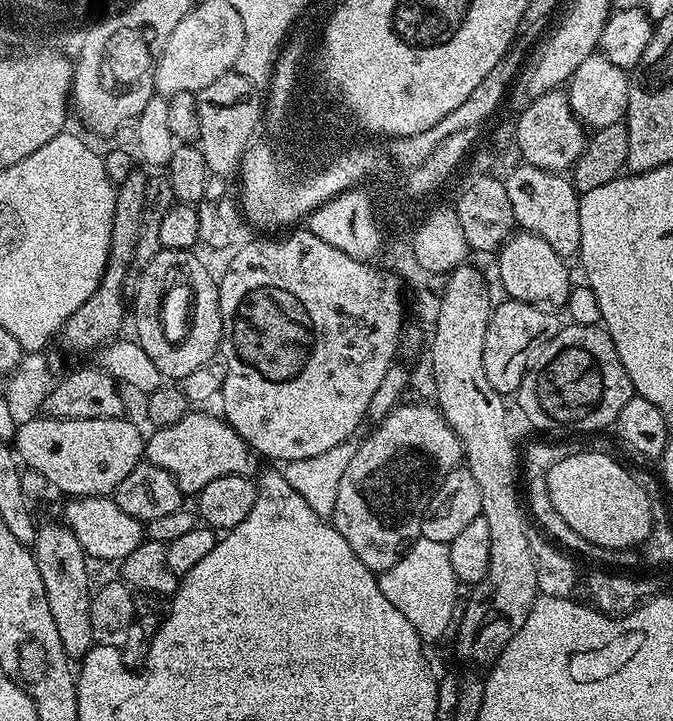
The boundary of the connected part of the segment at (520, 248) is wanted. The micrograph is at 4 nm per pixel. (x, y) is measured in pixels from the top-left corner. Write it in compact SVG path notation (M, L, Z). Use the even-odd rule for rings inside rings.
M517 231L499 248L496 258L500 284L504 287L503 295L507 299L547 306L552 310L559 309L559 304L560 307L567 305L574 280L568 277L568 268L564 265L567 264L565 257L558 255L554 246L549 246L544 239L538 238L532 232Z

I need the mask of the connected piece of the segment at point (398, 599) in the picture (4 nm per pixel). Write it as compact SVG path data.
M420 537L411 545L411 547L404 553L404 556L397 562L390 570L379 575L380 589L386 598L398 610L401 610L405 615L406 620L414 626L414 630L419 634L421 641L430 644L440 639L453 625L456 611L458 608L458 590L460 590L460 583L456 579L453 572L453 567L450 563L450 554L448 545L442 542L435 542L433 539L426 539Z

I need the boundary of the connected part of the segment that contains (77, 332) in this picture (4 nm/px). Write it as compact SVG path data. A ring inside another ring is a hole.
M133 170L128 178L116 188L116 201L114 202L114 222L110 226L110 250L106 270L102 274L100 284L70 314L70 318L62 329L64 344L76 352L99 350L105 344L117 339L121 335L120 327L126 324L126 292L124 296L124 283L128 280L128 268L133 267L134 242L138 240L138 229L142 218L142 206L146 203L146 186L148 176L140 170Z

